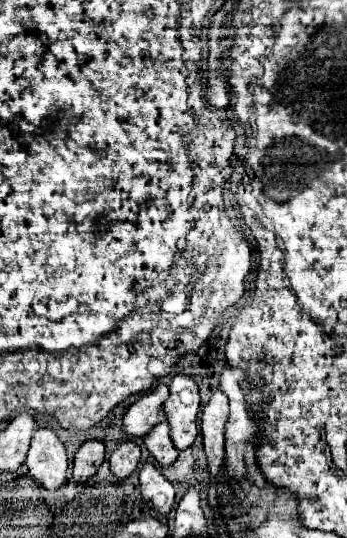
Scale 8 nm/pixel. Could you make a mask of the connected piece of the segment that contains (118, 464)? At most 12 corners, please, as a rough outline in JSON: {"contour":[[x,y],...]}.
{"contour":[[123,442],[109,458],[119,480],[135,472],[141,450]]}

